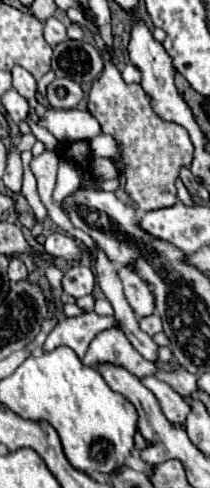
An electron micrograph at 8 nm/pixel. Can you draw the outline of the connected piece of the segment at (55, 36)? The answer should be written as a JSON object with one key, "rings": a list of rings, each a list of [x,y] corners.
{"rings":[[[49,18],[49,20],[45,22],[45,40],[47,40],[51,46],[67,40],[67,30],[65,30],[65,26],[63,26],[57,18]]]}

